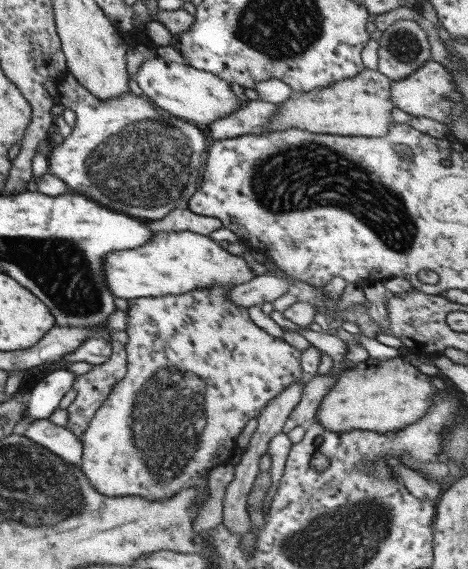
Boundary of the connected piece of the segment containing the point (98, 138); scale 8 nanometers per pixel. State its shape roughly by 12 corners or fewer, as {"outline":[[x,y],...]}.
{"outline":[[68,70],[76,115],[48,173],[152,221],[186,208],[206,134],[143,94],[100,101]]}

